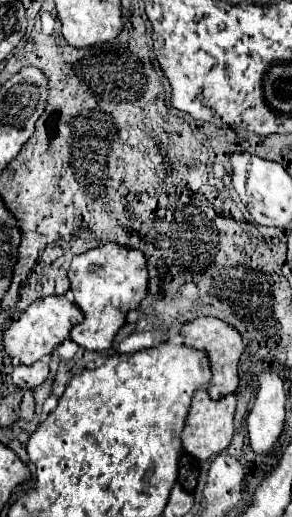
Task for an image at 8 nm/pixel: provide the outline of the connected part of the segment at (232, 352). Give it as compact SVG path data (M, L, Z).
M197 317L197 319L189 321L189 323L185 323L183 333L187 337L185 345L209 351L209 361L211 361L211 367L213 367L213 379L209 383L209 395L213 399L221 399L223 395L235 393L237 387L239 387L237 365L239 365L239 359L241 359L241 355L245 351L243 335L233 325L229 325L229 323L221 321L221 319L215 319L215 317Z

